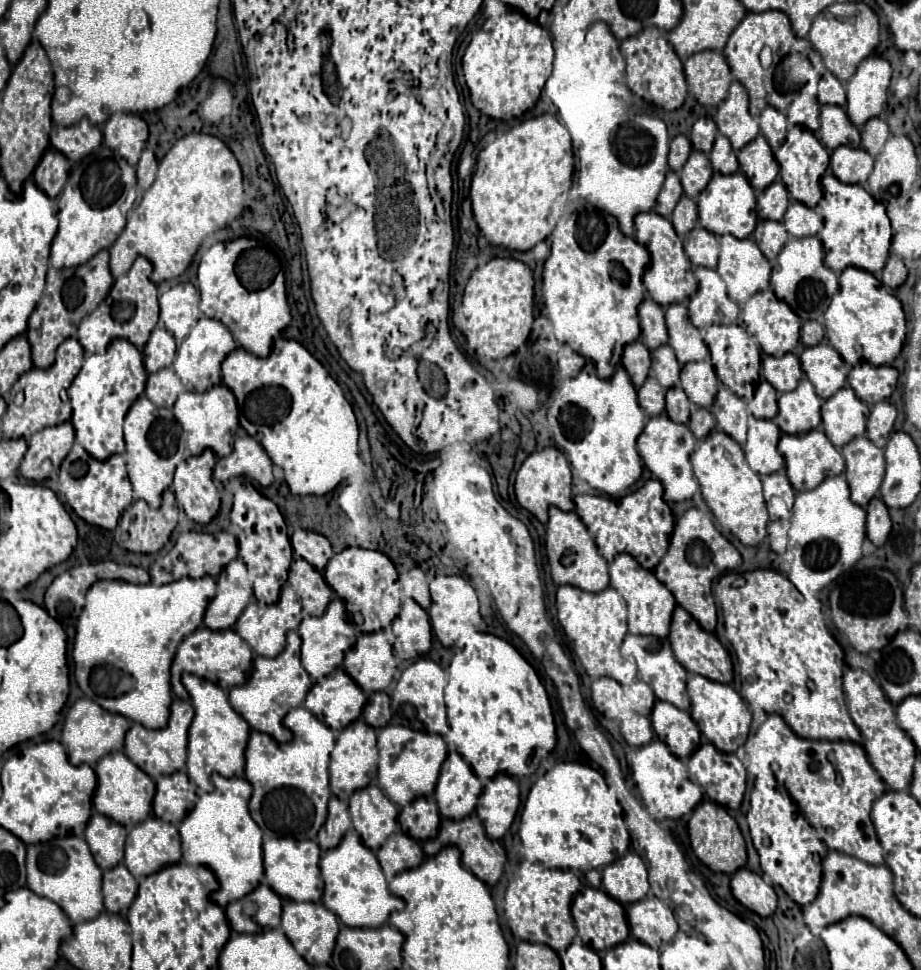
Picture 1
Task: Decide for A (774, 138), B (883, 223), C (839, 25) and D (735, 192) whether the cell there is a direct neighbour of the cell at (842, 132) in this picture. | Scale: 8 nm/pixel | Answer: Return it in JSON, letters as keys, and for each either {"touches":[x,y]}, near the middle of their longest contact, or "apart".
{"A":"apart","B":"apart","C":"apart","D":"apart"}

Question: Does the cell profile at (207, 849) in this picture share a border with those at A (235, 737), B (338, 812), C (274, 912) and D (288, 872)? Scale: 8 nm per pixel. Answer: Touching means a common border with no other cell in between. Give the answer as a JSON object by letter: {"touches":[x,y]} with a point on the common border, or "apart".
{"A":{"touches":[222,776]},"B":"apart","C":{"touches":[247,894]},"D":{"touches":[263,860]}}

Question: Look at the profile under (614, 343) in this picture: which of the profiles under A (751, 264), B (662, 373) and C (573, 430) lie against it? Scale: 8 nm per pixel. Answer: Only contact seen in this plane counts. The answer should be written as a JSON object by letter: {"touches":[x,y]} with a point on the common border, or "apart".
{"A":"apart","B":"apart","C":{"touches":[608,377]}}

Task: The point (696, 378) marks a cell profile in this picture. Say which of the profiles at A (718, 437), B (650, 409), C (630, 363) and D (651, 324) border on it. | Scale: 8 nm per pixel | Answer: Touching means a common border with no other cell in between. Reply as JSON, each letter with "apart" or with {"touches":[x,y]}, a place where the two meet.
{"A":"apart","B":"apart","C":"apart","D":"apart"}

